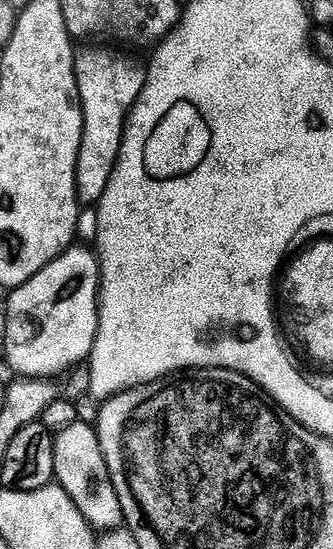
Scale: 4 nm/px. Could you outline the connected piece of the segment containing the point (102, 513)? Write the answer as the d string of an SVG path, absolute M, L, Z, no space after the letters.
M80 421L67 427L58 428L53 435L53 465L55 466L54 482L69 493L73 505L90 523L92 528L100 531L119 529L124 526L121 501L117 497L117 489L111 480L109 465L105 461L105 453L101 449L99 432L94 426Z

